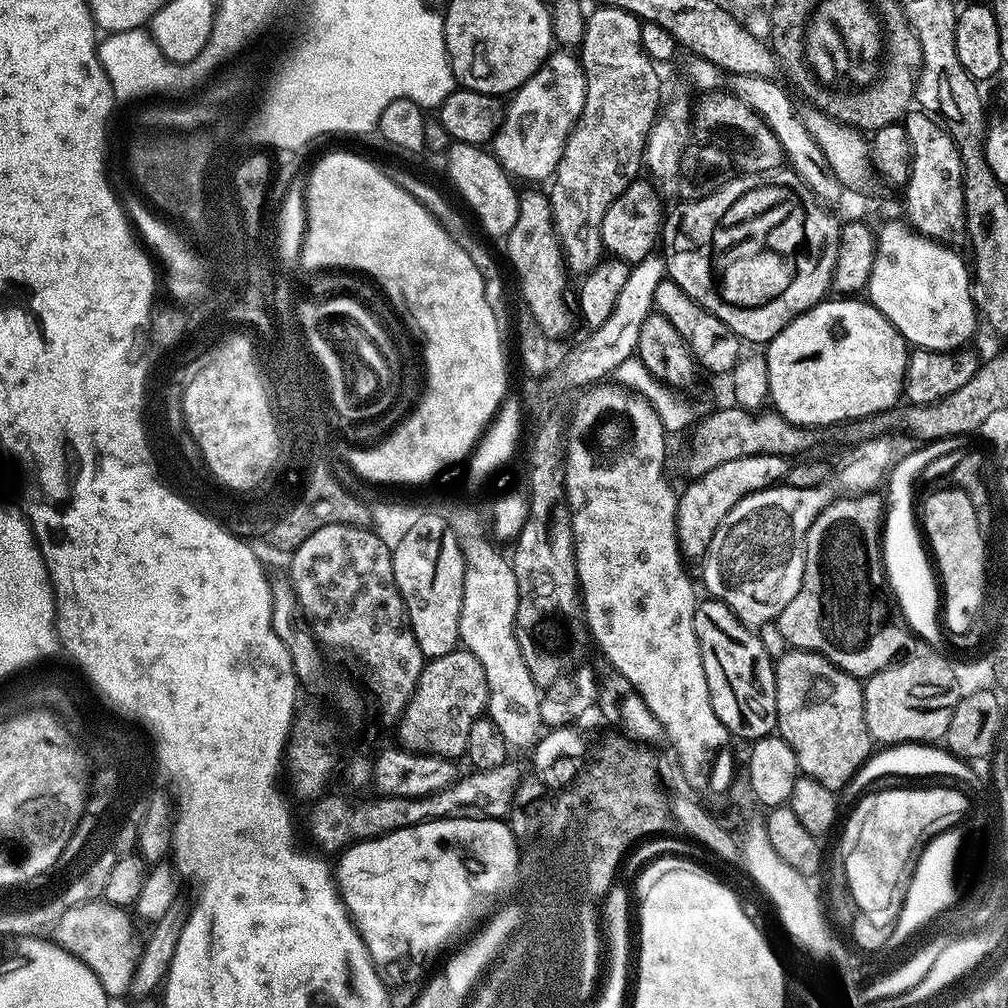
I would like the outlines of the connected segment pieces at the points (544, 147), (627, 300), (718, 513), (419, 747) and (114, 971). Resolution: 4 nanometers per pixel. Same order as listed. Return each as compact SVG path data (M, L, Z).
M556 50L518 91L511 93L502 112L500 128L490 141L490 151L496 161L509 176L520 180L551 181L556 175L556 167L562 158L562 152L586 102L586 78L584 65L571 51Z
M653 254L631 265L626 283L618 293L618 302L610 318L606 318L602 326L589 331L587 333L589 336L572 353L570 351L567 353L562 365L565 378L572 380L576 372L584 371L585 378L592 380L588 382L600 382L615 374L618 366L628 364L633 359L638 346L638 334L642 331L642 322L646 322L646 318L653 315L654 290L658 290L658 282L665 279L663 255Z
M758 454L746 458L734 458L734 462L722 462L722 466L714 466L697 480L691 481L685 492L678 496L676 507L676 526L680 538L680 550L685 557L703 557L705 550L710 546L710 538L714 538L714 530L742 502L742 498L751 492L761 492L763 488L779 485L784 476L780 468L786 463L785 457L778 454Z
M457 650L444 654L424 665L418 678L418 686L410 698L407 710L400 717L398 731L399 743L410 752L423 752L425 756L463 757L467 750L467 739L474 722L485 715L488 707L488 687L486 686L486 670L482 670L482 662L474 658L467 650Z
M104 899L91 900L78 906L70 906L50 929L51 939L59 948L78 958L102 982L109 998L129 995L128 987L136 969L138 942L132 934L134 920L125 909L107 904Z

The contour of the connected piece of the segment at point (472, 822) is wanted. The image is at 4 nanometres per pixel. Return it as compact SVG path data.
M457 814L386 832L373 840L357 840L339 853L340 865L335 865L334 875L340 896L370 958L389 985L423 981L428 960L434 959L447 946L448 939L464 923L469 923L468 900L480 896L480 892L492 895L492 888L507 889L511 880L513 883L517 879L521 849L516 846L518 839L503 819Z

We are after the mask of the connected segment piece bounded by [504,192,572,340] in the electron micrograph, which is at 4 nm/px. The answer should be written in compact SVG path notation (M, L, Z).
M528 192L520 196L518 220L505 237L504 244L520 282L521 301L530 306L544 334L551 340L557 340L567 332L572 320L564 302L564 282L568 279L566 266L552 222L551 199L545 193Z

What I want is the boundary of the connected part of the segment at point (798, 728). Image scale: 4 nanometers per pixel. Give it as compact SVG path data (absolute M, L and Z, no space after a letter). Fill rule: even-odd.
M792 648L785 651L784 655L775 661L774 667L776 670L776 732L794 750L796 767L803 775L814 778L814 782L822 782L822 786L826 786L831 792L839 793L848 785L850 778L854 778L856 771L867 762L874 751L874 741L870 730L866 726L864 690L861 681L850 675L849 672L843 672L836 664L831 664L821 652L807 652L801 648Z

